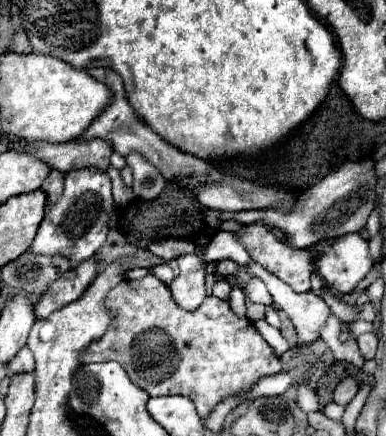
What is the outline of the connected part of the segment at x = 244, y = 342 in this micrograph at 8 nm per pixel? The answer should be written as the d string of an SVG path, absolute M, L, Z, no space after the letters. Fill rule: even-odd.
M146 275L122 283L118 295L114 295L114 307L118 307L114 327L86 351L82 363L118 361L130 381L150 397L190 397L200 419L208 419L218 403L248 393L258 379L282 369L282 363L256 331L254 323L246 317L236 317L228 309L228 303L218 297L206 297L198 309L186 311L174 305L170 289L160 279Z

